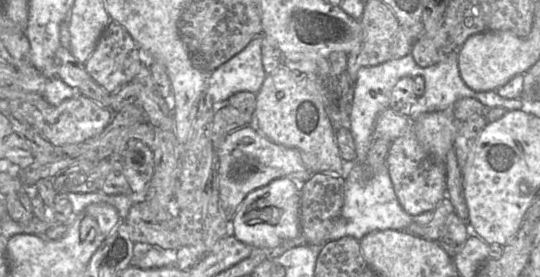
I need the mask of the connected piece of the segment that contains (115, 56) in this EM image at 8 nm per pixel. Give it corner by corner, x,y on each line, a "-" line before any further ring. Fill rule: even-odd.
110,21
84,68
97,84
114,93
134,79
142,64
140,50
131,35

